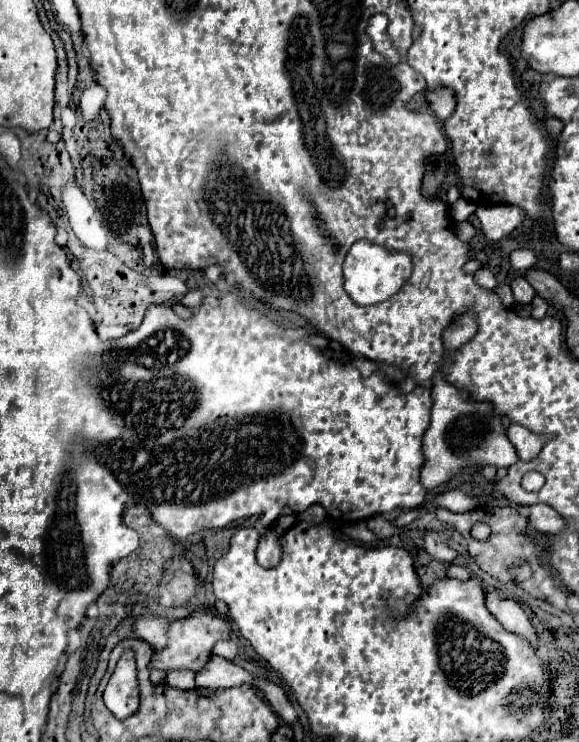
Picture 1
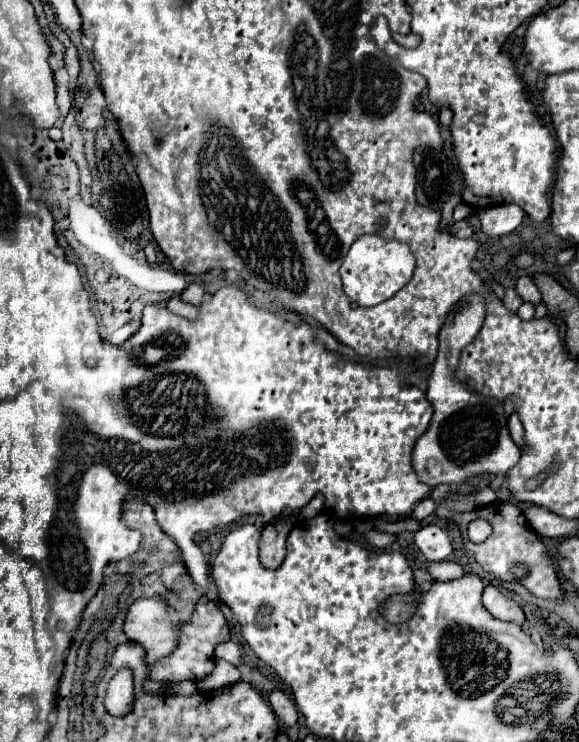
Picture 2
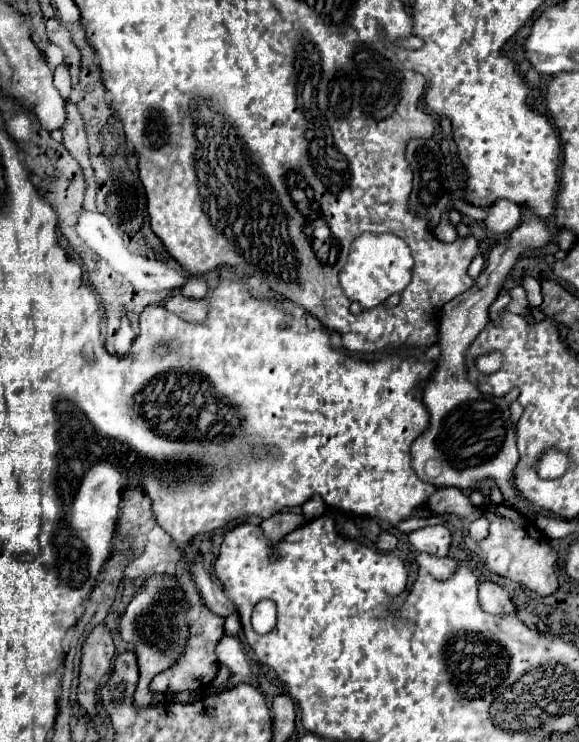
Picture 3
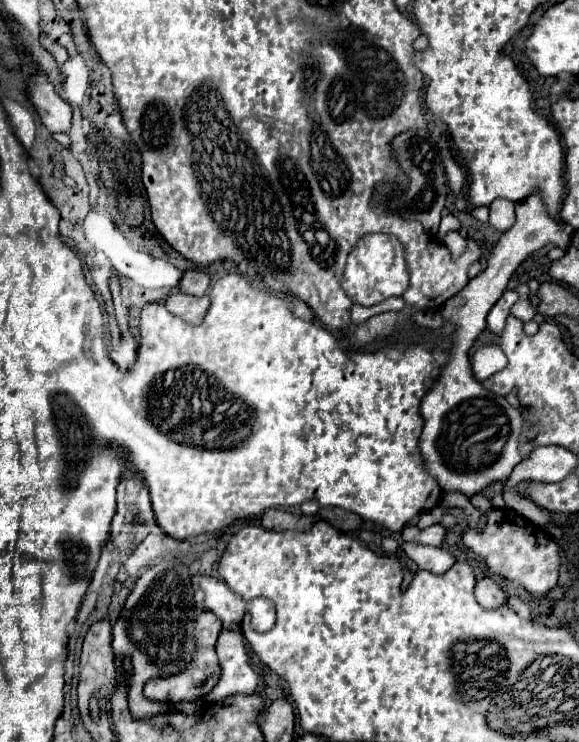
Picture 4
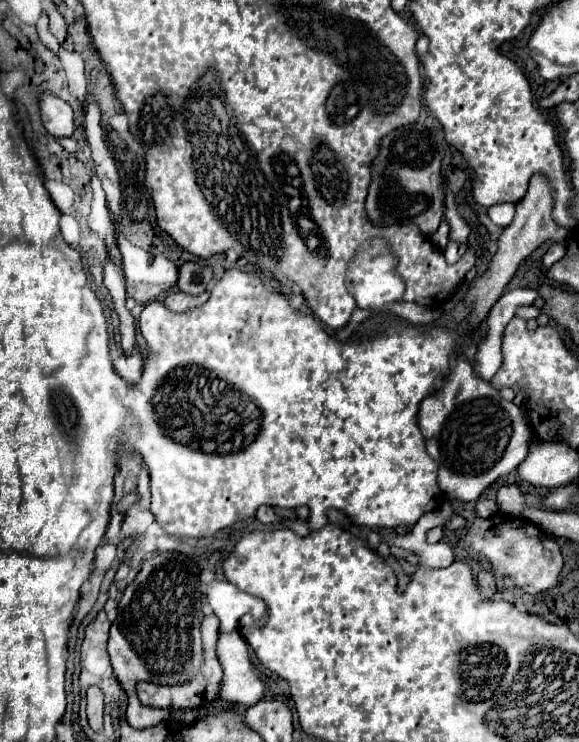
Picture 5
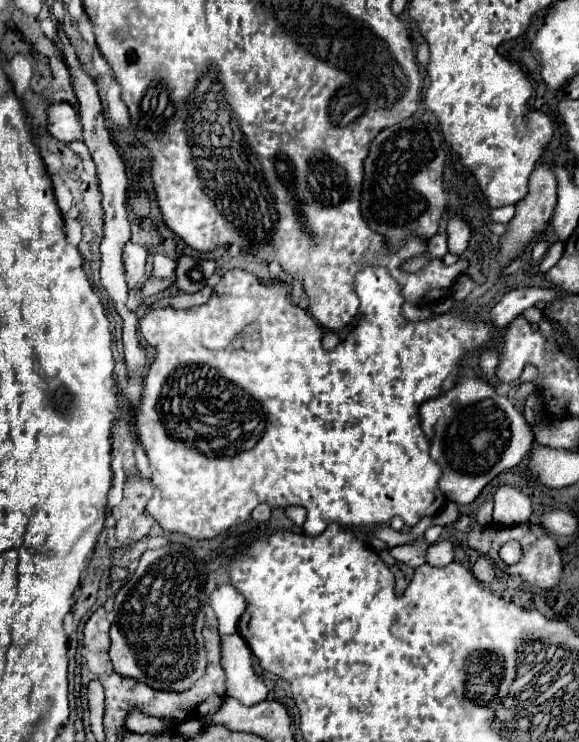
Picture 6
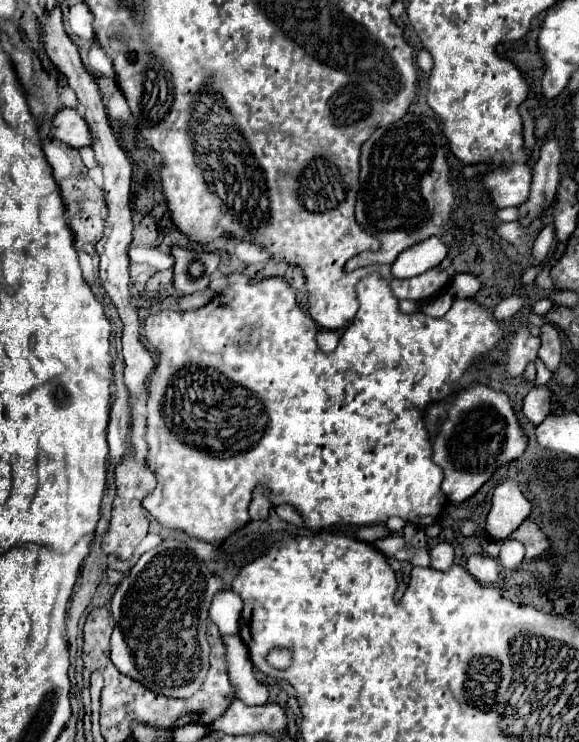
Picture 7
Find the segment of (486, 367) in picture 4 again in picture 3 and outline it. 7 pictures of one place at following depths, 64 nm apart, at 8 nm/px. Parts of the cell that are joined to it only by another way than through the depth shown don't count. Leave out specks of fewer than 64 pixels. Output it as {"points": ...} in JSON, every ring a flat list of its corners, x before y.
{"points":[[486,354,486,356,478,358,476,370,490,374,490,372,494,372,494,370,500,368,500,362,502,362,502,356,500,356,500,354]]}

